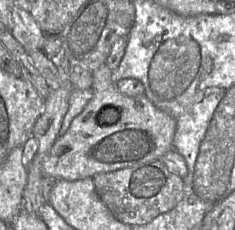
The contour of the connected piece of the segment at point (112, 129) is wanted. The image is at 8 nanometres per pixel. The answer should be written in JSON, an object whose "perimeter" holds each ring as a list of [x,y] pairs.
{"perimeter":[[[105,64],[92,73],[94,95],[68,130],[55,140],[42,166],[44,177],[69,181],[94,177],[99,173],[159,160],[173,149],[175,119],[157,108],[144,94],[127,96],[121,93],[111,74]]]}

